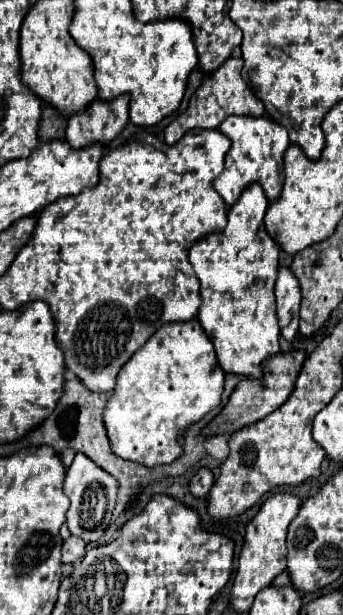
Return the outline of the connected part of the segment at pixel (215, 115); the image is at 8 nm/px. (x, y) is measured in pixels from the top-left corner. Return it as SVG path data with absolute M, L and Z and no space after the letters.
M229 58L217 72L205 76L203 84L195 90L195 94L189 100L189 106L185 110L185 114L181 114L179 118L175 118L167 128L165 128L165 142L173 144L177 142L185 130L193 130L193 128L219 128L219 124L233 114L245 114L245 116L263 116L265 114L265 106L263 102L251 92L251 88L247 86L247 82L241 78L241 68L243 62L241 58Z

